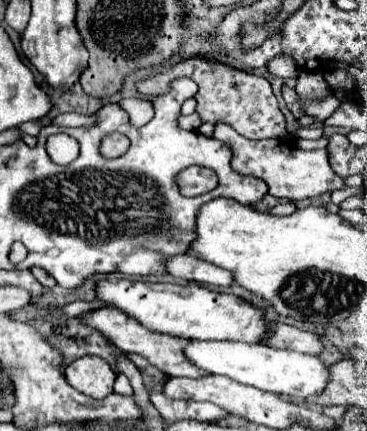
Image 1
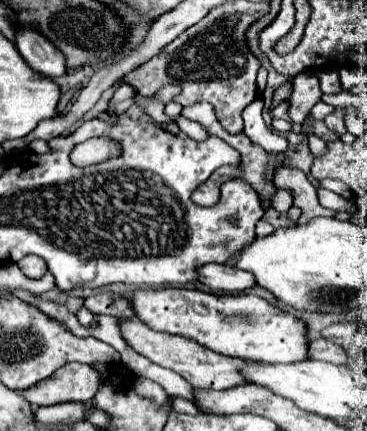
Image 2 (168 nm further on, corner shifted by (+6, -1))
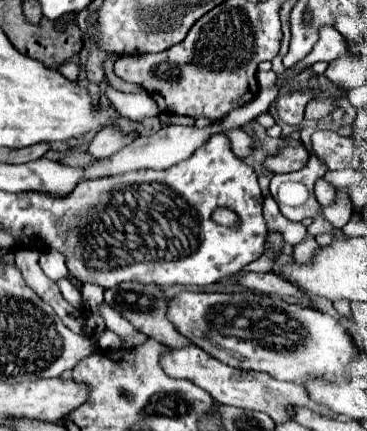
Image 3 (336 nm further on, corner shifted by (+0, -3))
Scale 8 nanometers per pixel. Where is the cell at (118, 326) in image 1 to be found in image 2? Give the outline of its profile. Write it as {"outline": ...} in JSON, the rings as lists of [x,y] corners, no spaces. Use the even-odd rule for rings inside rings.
{"outline":[[[138,317],[134,319],[120,319],[120,333],[126,339],[126,343],[140,355],[148,357],[150,361],[154,361],[160,367],[172,369],[178,375],[184,375],[184,379],[188,379],[188,383],[192,387],[200,387],[200,389],[228,389],[228,387],[236,387],[244,383],[244,377],[238,373],[242,361],[234,359],[234,357],[224,357],[220,353],[214,353],[212,349],[194,343],[192,339],[184,339],[184,337],[176,337],[170,333],[160,333],[150,329],[148,325],[144,325]]]}

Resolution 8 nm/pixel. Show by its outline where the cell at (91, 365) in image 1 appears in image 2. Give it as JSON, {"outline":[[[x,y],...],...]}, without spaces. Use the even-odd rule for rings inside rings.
{"outline":[[[68,363],[50,379],[22,391],[20,395],[34,405],[54,405],[64,401],[88,403],[100,387],[100,373],[92,365]]]}

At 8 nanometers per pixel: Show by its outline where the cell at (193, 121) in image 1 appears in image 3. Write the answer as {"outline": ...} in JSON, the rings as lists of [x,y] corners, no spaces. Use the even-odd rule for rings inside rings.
{"outline":[[[108,85],[104,93],[116,105],[116,109],[130,119],[138,121],[138,119],[144,119],[144,117],[160,115],[156,101],[146,91],[142,91],[138,95],[126,95],[126,93],[120,93],[120,91],[116,91],[114,87]]]}

